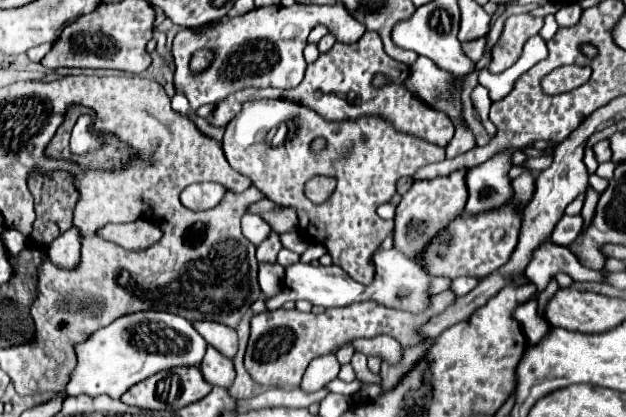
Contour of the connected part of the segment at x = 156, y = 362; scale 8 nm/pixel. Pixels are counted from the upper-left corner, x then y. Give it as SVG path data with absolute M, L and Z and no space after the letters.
M138 311L116 319L104 329L98 329L88 341L76 345L78 367L66 387L68 395L110 395L120 399L140 379L148 379L170 367L198 367L206 355L206 339L190 321L166 311Z

